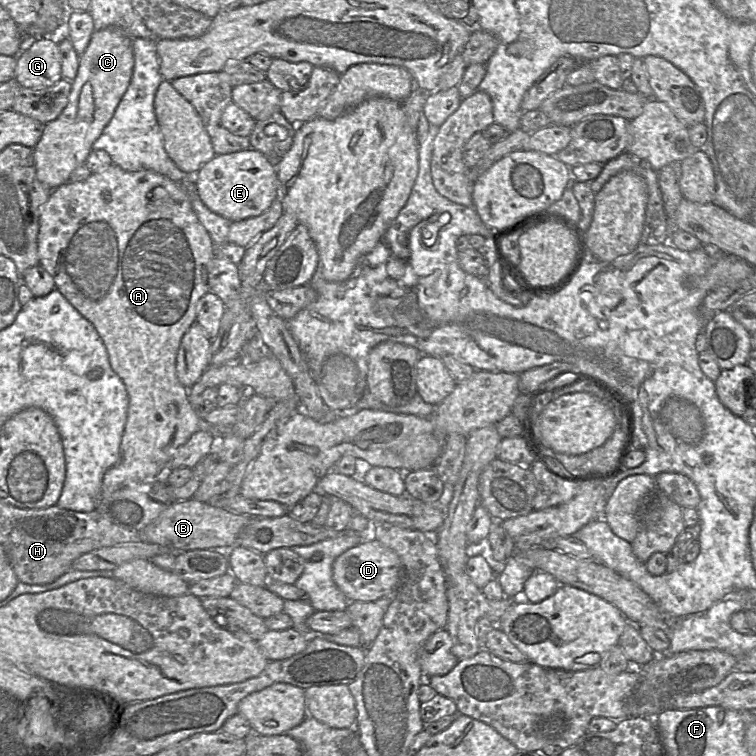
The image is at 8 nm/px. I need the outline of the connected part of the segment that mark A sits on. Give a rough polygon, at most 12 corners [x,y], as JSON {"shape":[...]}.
{"shape":[[114,164],[51,191],[39,265],[94,326],[128,413],[102,494],[164,477],[216,246],[181,184]]}

